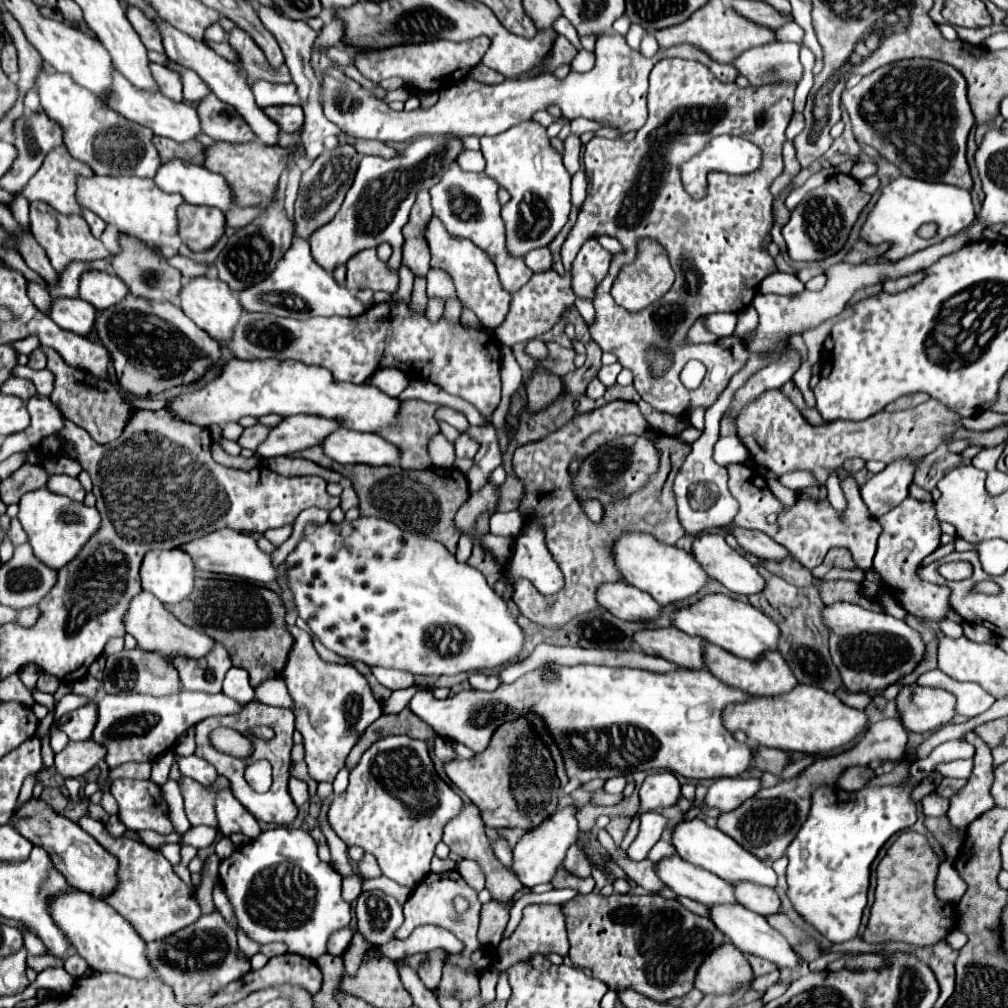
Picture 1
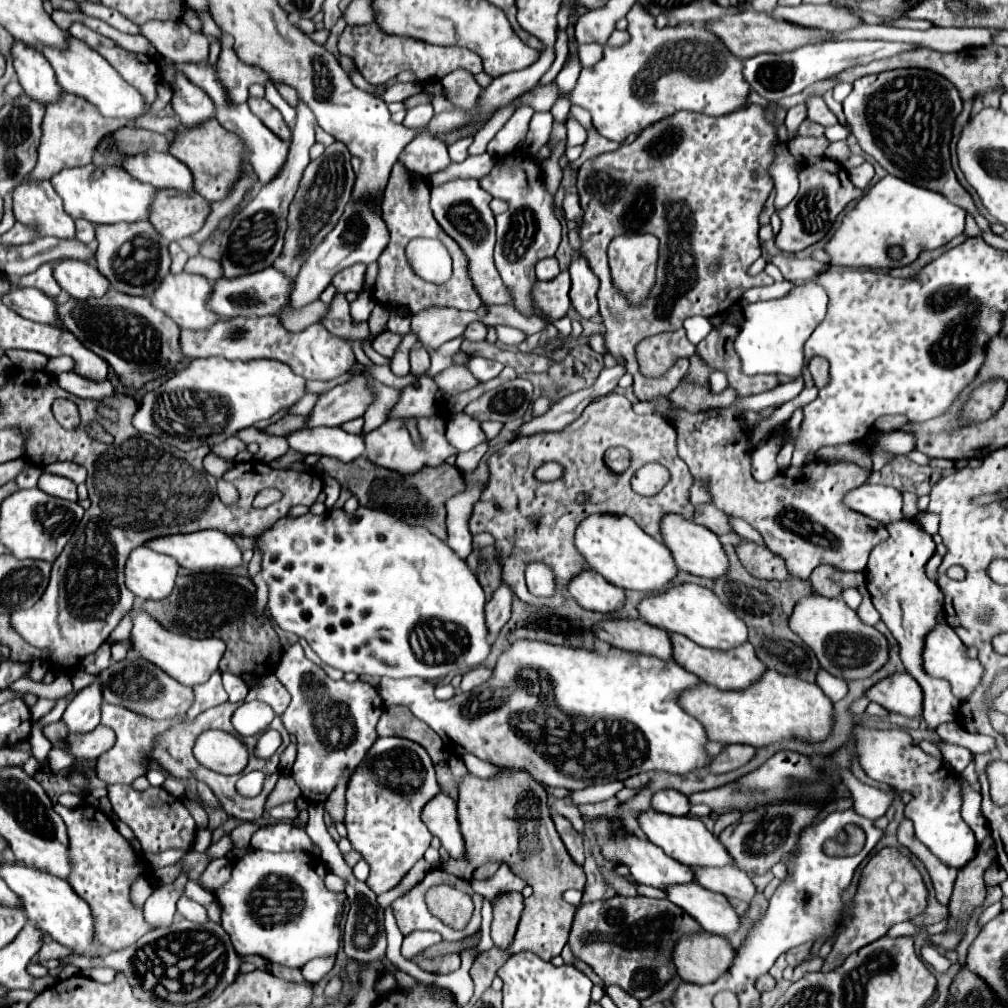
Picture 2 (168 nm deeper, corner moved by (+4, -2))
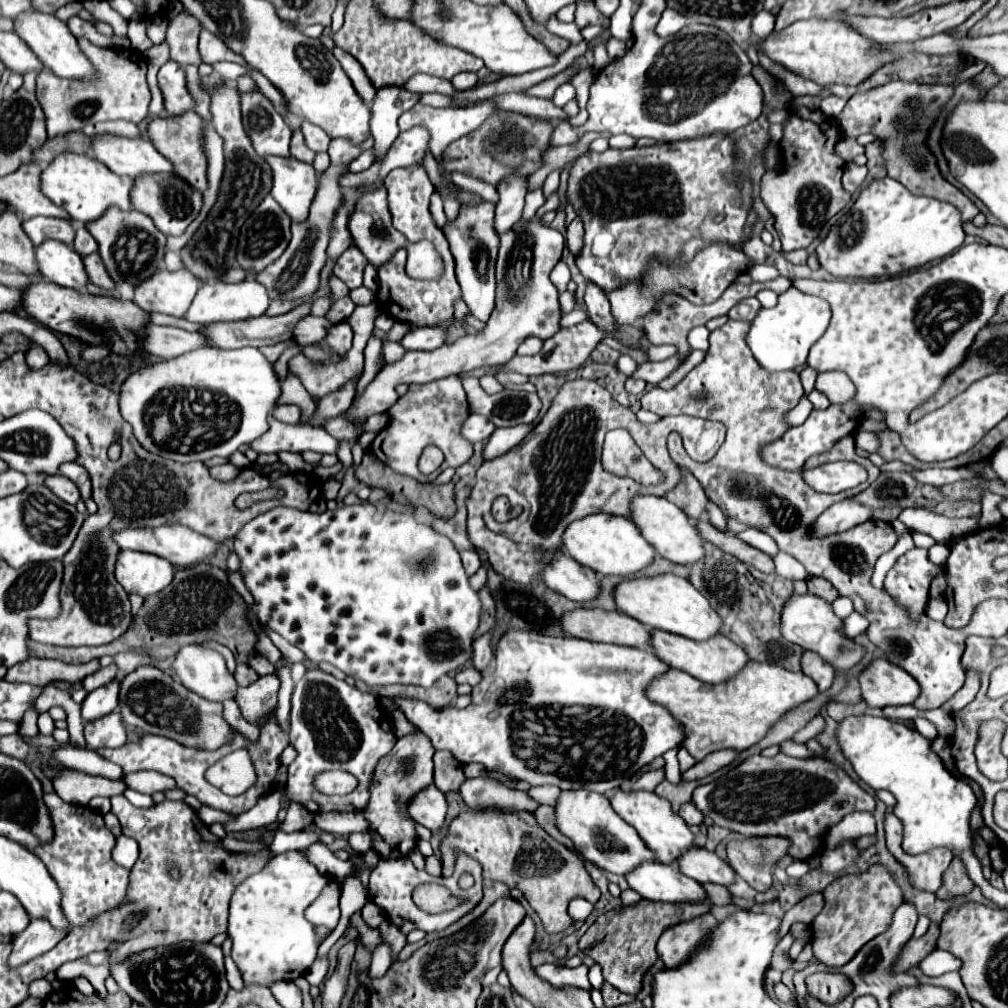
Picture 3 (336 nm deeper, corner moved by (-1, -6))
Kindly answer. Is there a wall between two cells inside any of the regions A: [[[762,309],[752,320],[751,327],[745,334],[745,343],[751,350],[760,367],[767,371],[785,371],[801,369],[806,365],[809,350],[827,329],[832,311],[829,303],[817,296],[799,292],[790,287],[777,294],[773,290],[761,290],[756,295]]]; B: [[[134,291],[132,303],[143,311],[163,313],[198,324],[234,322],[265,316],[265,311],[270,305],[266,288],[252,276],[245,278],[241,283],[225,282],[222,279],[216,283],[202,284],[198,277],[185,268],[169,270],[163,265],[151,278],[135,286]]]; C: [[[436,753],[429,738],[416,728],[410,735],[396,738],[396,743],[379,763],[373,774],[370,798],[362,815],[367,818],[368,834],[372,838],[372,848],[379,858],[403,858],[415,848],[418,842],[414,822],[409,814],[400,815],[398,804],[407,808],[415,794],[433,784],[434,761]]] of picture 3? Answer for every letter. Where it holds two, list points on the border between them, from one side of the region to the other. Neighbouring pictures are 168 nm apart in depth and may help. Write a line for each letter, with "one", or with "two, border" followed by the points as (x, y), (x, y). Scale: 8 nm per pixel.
A: two, border (778, 294), (777, 302), (773, 306), (762, 308)
B: two, border (202, 284), (196, 291), (182, 318)
C: one

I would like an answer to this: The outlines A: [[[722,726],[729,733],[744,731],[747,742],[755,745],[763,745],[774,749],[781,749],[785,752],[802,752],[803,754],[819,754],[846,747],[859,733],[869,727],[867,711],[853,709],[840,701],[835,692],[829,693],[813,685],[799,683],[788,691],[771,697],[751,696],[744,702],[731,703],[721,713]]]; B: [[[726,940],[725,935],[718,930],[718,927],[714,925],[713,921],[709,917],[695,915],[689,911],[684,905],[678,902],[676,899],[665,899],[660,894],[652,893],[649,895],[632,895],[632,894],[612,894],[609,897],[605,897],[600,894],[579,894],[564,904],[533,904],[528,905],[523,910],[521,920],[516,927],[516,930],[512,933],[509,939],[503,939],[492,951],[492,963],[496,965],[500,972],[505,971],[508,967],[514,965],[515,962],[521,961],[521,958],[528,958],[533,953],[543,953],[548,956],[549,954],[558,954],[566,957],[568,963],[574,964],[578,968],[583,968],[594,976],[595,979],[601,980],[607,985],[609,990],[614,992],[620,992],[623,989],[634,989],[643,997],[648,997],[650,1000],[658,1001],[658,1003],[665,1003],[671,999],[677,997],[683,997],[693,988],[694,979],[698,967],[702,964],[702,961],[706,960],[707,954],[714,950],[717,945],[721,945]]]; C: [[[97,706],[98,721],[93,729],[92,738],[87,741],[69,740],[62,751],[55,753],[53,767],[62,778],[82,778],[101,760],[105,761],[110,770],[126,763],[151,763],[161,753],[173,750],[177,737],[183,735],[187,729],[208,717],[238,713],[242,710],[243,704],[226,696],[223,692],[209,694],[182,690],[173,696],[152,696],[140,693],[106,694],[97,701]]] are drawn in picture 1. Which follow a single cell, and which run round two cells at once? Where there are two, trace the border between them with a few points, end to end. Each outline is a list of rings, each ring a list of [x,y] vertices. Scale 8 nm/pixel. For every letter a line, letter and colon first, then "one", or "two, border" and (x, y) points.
A: one
B: two, border (563, 904), (562, 912), (565, 917), (566, 936), (569, 944), (566, 957)
C: two, border (90, 738), (96, 740), (106, 749), (103, 760)

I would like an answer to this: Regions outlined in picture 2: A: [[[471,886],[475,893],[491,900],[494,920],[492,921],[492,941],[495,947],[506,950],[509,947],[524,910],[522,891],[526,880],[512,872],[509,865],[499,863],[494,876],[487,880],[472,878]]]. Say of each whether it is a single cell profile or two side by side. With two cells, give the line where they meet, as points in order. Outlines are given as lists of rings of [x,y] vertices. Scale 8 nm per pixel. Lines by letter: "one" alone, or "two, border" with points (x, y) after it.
A: two, border (520, 892), (518, 890), (503, 890), (497, 893), (491, 900)

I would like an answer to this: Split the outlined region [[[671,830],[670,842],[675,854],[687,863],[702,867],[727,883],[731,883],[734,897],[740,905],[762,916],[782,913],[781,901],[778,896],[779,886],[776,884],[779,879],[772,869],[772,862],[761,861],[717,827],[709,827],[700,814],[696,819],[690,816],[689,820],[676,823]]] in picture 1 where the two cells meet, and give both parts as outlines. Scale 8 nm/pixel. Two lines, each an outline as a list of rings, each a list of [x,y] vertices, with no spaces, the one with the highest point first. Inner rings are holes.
[[[698,814],[696,819],[690,816],[689,820],[682,820],[676,823],[671,830],[670,842],[673,845],[675,854],[679,855],[687,863],[702,867],[702,869],[714,873],[714,875],[717,875],[727,883],[751,881],[757,885],[778,889],[779,886],[776,881],[779,882],[779,879],[774,869],[772,869],[772,862],[761,861],[761,859],[738,845],[732,837],[722,833],[717,827],[709,827],[703,821],[702,815]]]
[[[735,881],[731,885],[736,901],[746,909],[762,916],[782,913],[778,889],[751,881]]]

